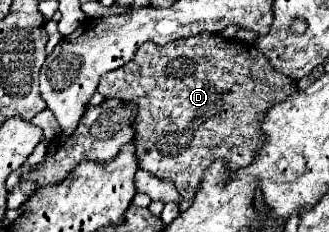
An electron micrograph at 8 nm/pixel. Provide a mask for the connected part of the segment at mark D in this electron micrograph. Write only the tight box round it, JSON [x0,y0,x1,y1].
[98,33,296,211]

